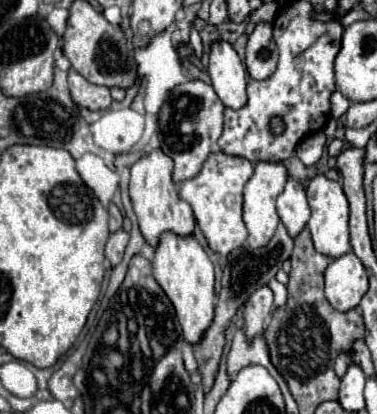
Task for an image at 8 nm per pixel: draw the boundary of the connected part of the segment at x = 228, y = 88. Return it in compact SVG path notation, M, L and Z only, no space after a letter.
M214 43L208 73L220 101L230 109L242 109L246 97L246 67L230 43Z

